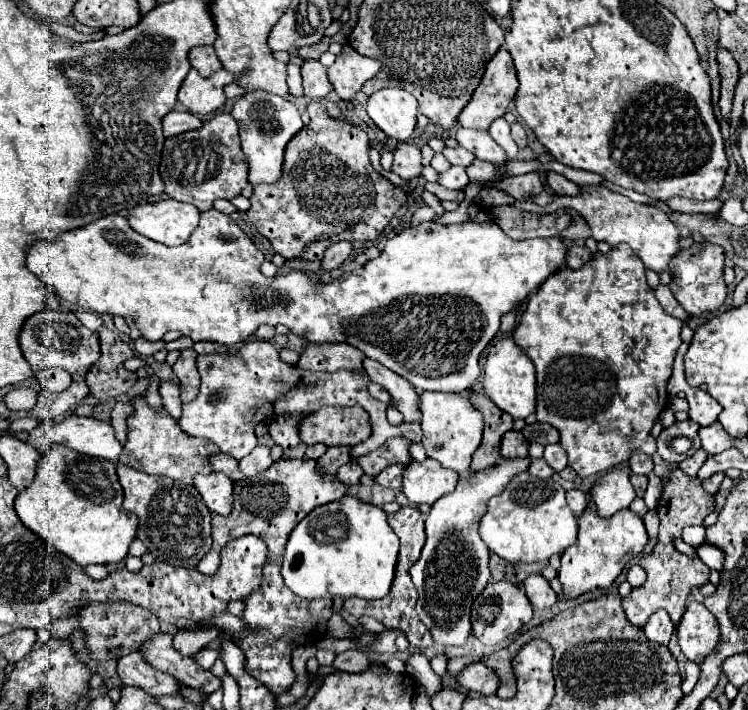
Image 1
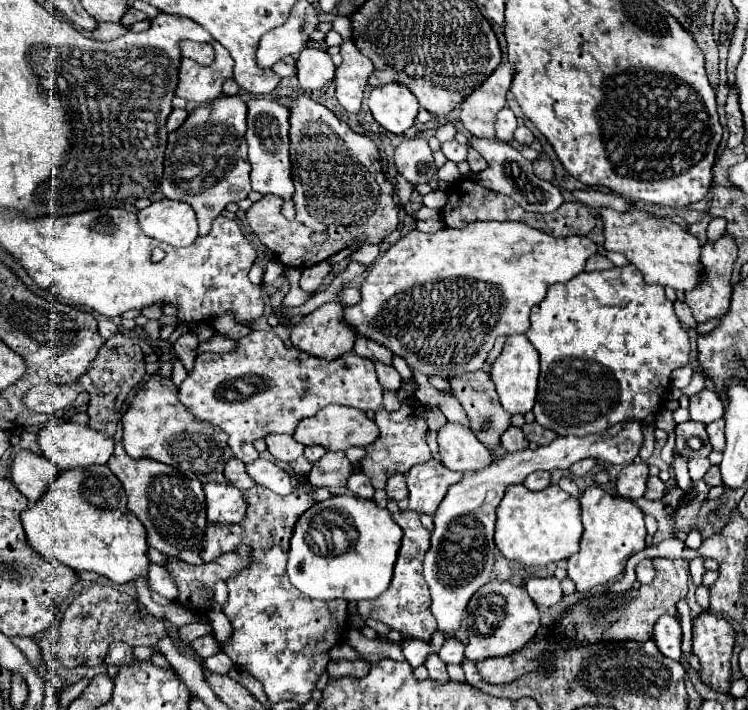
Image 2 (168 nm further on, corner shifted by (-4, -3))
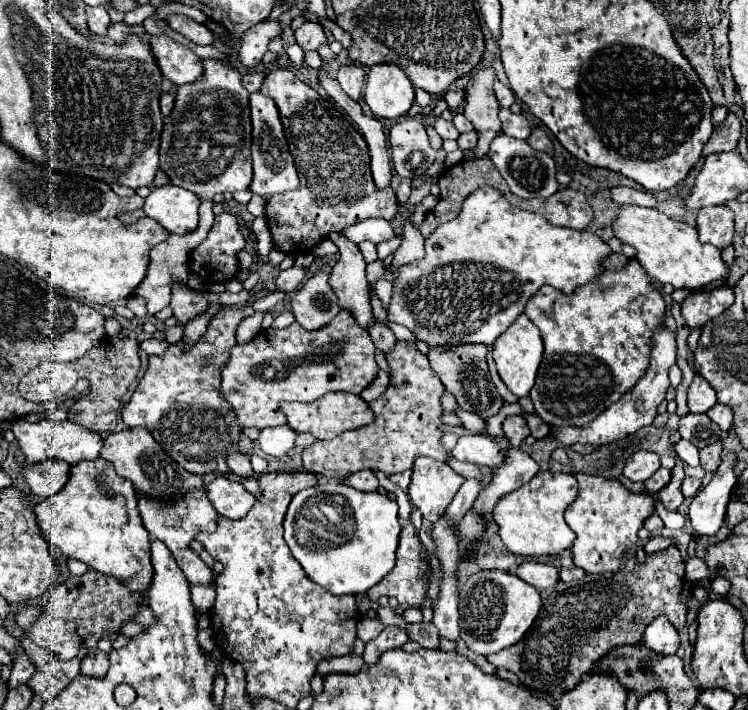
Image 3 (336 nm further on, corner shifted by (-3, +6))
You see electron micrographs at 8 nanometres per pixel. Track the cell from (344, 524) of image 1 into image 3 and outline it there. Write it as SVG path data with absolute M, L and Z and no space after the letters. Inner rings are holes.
M324 482L296 492L284 518L284 540L290 546L292 556L300 562L312 582L338 596L364 594L394 568L400 530L402 526L398 522L398 506L394 500L378 492L360 492L342 482Z

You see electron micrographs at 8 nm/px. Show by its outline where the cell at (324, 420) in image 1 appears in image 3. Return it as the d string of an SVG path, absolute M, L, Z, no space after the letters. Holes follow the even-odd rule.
M330 392L314 402L298 404L298 402L282 402L280 410L288 418L288 426L296 432L308 432L318 440L330 440L346 430L354 430L360 426L366 426L374 420L374 412L370 406L362 400L362 396L354 396L348 392Z

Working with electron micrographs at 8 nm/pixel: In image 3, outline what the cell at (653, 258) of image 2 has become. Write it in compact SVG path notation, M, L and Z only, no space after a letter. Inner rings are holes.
M622 206L614 222L614 232L616 238L620 238L624 244L630 244L638 250L636 260L652 278L656 278L662 284L668 282L676 290L678 288L696 290L714 280L726 280L730 274L730 266L722 260L720 248L702 244L698 240L696 228L688 226L686 222L676 222L654 208Z

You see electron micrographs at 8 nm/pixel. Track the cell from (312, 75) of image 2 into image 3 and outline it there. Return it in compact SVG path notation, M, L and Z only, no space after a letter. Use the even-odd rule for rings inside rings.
M304 22L298 30L296 30L296 42L302 48L310 48L316 50L322 42L326 42L326 34L322 30L322 26L318 22Z

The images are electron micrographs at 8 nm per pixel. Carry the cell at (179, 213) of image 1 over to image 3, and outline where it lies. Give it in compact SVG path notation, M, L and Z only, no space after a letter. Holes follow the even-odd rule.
M174 184L152 188L144 204L146 216L160 222L170 234L180 236L196 230L198 208L200 208L198 196Z

